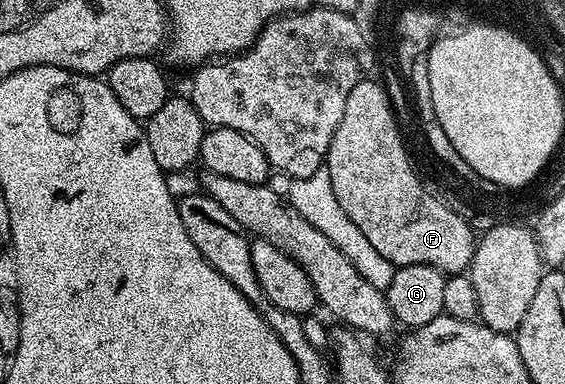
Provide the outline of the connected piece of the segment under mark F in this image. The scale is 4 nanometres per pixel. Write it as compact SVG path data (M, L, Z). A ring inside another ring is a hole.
M371 77L361 79L354 89L350 89L342 121L338 121L338 129L334 129L334 137L330 141L326 166L330 173L330 185L334 185L334 197L338 197L338 205L346 209L346 217L350 217L350 221L362 229L362 237L366 237L366 241L370 241L370 245L374 245L374 249L386 257L386 261L396 267L430 265L448 275L458 275L471 268L478 242L477 236L472 236L472 223L448 209L443 198L433 195L422 182L397 123L389 92Z

